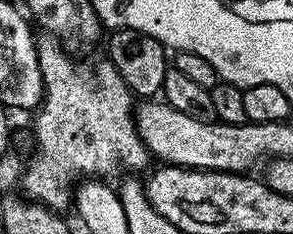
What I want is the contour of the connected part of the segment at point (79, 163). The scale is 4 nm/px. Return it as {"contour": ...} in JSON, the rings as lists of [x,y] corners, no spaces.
{"contour":[[[42,33],[36,42],[44,93],[33,116],[38,148],[22,175],[21,190],[25,198],[62,213],[66,206],[71,206],[75,181],[83,177],[110,177],[106,175],[117,171],[142,173],[138,171],[145,172],[151,166],[152,156],[134,128],[136,96],[124,85],[124,77],[116,73],[108,57],[95,63],[77,63],[70,59],[71,52],[56,36]]]}

